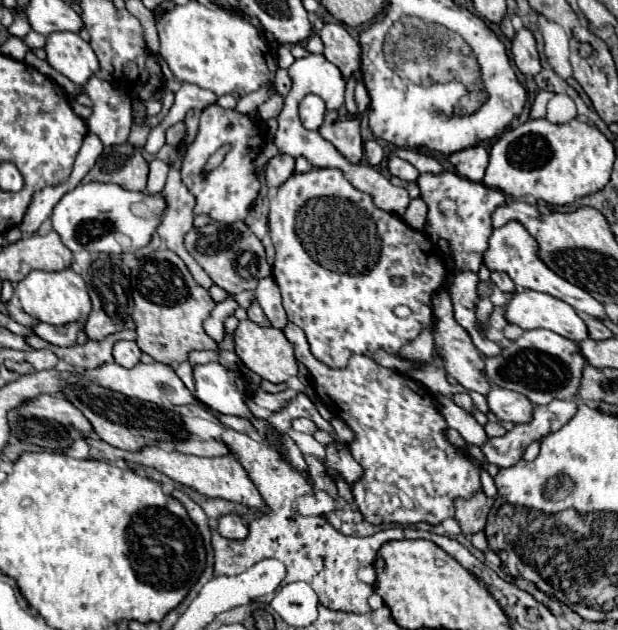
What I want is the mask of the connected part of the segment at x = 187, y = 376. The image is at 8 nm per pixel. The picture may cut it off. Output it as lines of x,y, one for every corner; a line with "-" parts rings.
181,362
177,368
175,368
175,374
183,380
183,384
187,386
187,390
193,394
195,390
195,382
193,382
193,368
189,362

